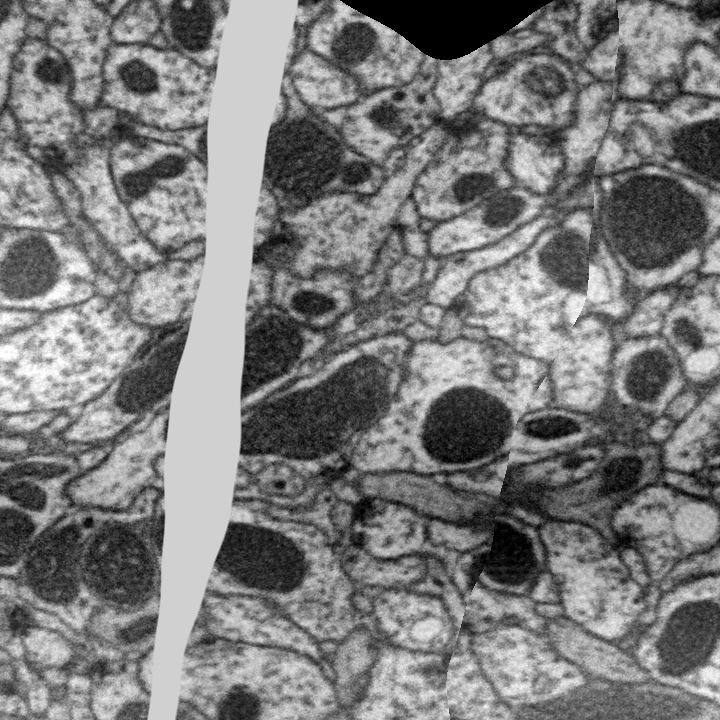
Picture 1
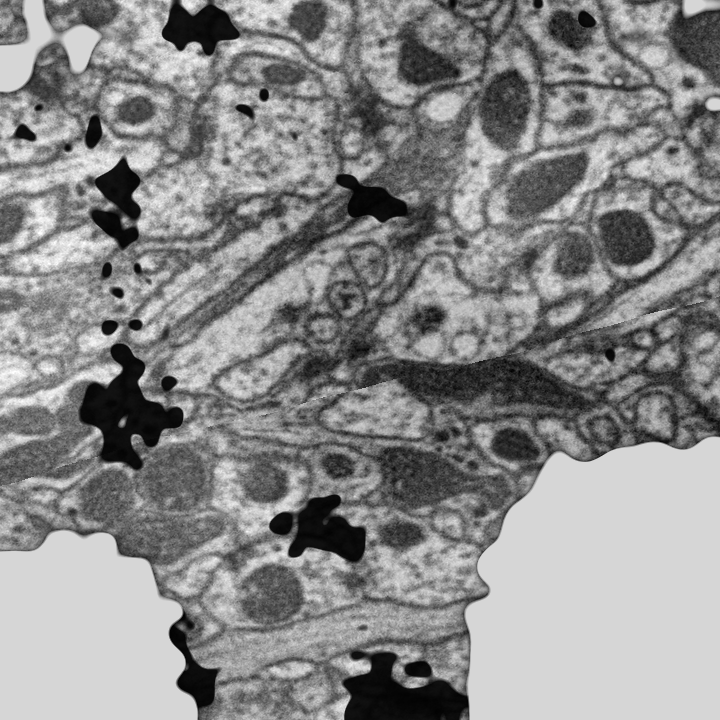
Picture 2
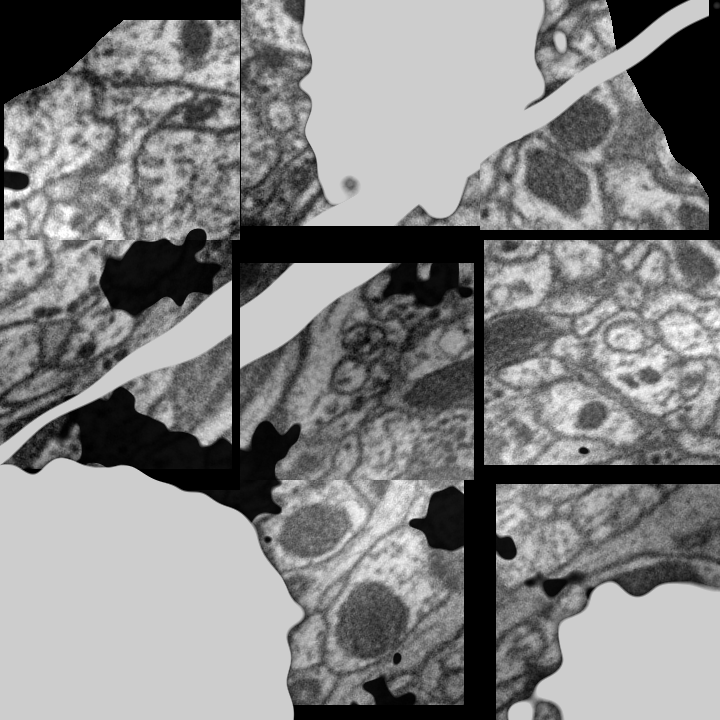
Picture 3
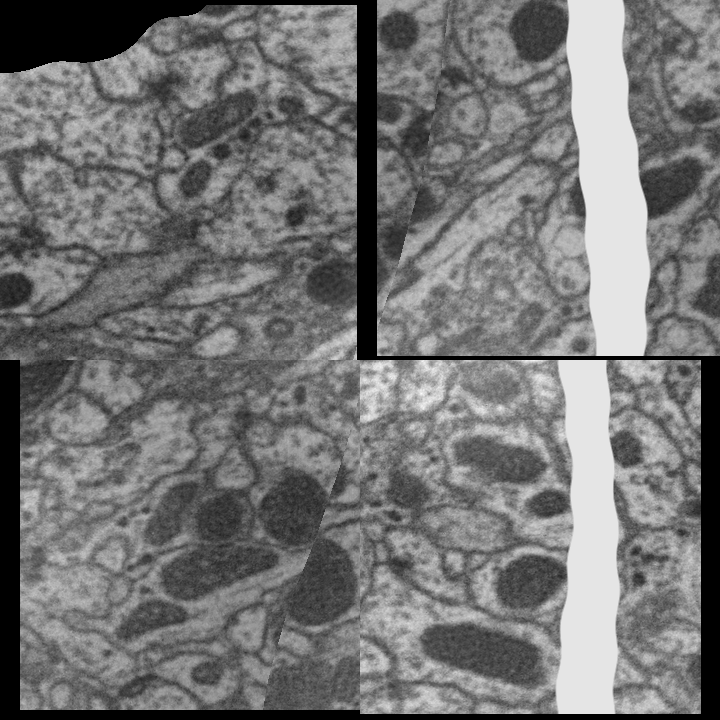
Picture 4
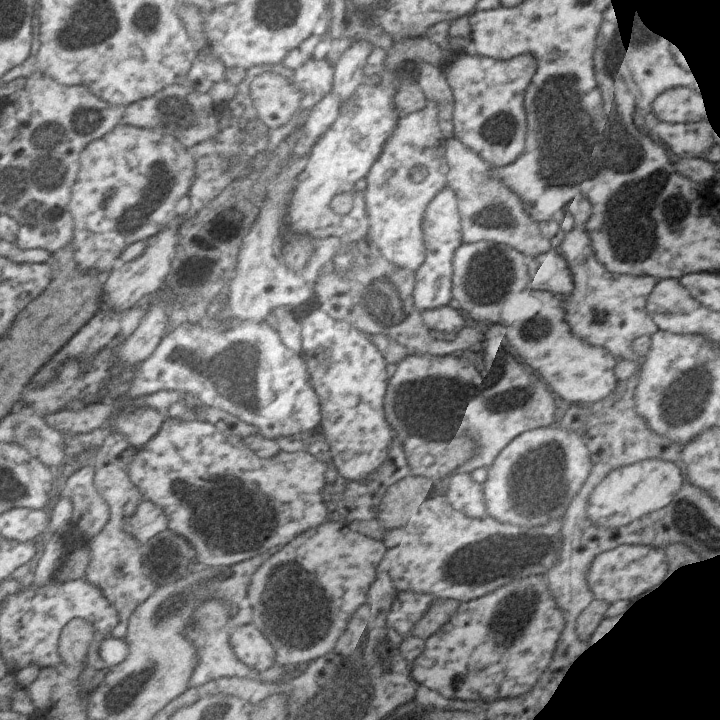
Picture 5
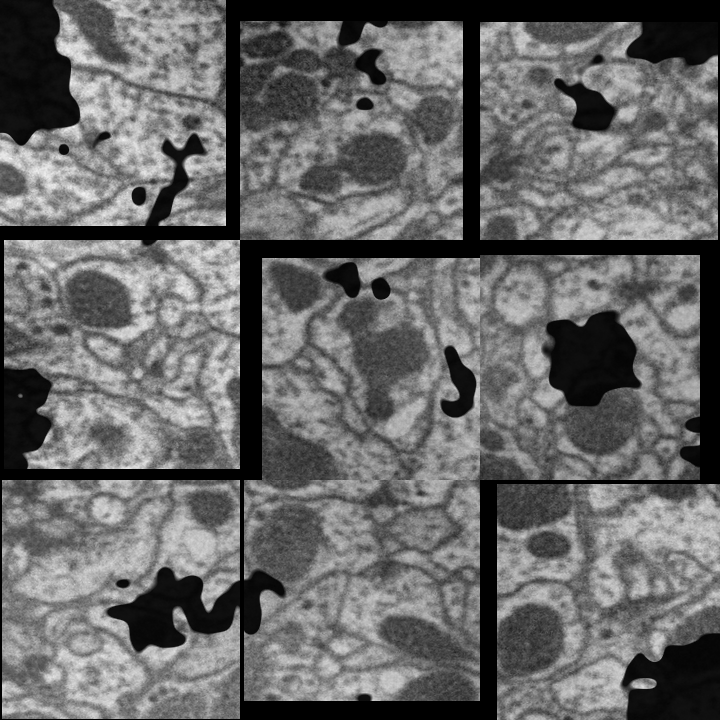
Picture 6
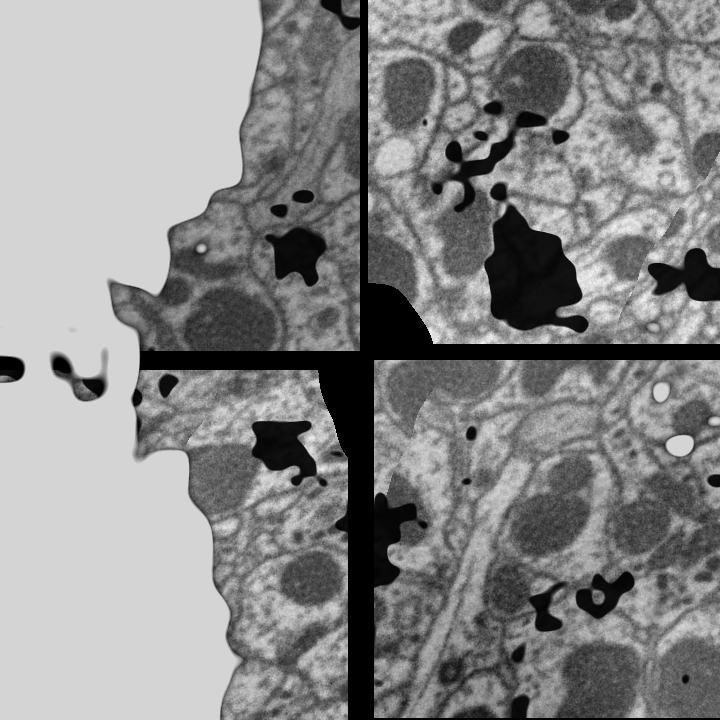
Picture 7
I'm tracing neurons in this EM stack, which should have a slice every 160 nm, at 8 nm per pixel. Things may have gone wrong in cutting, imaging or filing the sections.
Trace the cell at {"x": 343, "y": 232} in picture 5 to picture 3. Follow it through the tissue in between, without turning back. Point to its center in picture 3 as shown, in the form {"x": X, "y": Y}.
{"x": 312, "y": 401}

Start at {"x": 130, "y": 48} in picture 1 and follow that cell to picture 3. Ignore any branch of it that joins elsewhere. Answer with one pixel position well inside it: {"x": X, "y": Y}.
{"x": 55, "y": 127}

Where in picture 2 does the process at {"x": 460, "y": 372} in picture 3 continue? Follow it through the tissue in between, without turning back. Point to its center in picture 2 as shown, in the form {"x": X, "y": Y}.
{"x": 476, "y": 389}

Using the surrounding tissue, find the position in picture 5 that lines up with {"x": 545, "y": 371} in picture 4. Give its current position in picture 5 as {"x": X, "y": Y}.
{"x": 458, "y": 310}

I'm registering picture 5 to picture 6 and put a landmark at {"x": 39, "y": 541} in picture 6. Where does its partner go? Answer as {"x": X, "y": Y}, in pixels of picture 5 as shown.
{"x": 68, "y": 712}

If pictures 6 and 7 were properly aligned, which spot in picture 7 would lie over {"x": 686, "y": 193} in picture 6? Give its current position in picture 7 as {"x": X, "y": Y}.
{"x": 602, "y": 318}

